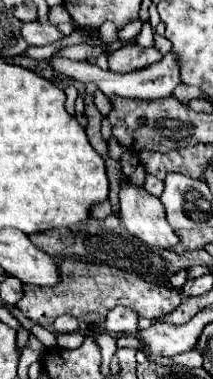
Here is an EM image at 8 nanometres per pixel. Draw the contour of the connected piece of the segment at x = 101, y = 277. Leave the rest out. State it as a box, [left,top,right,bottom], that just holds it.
[22,258,182,336]

